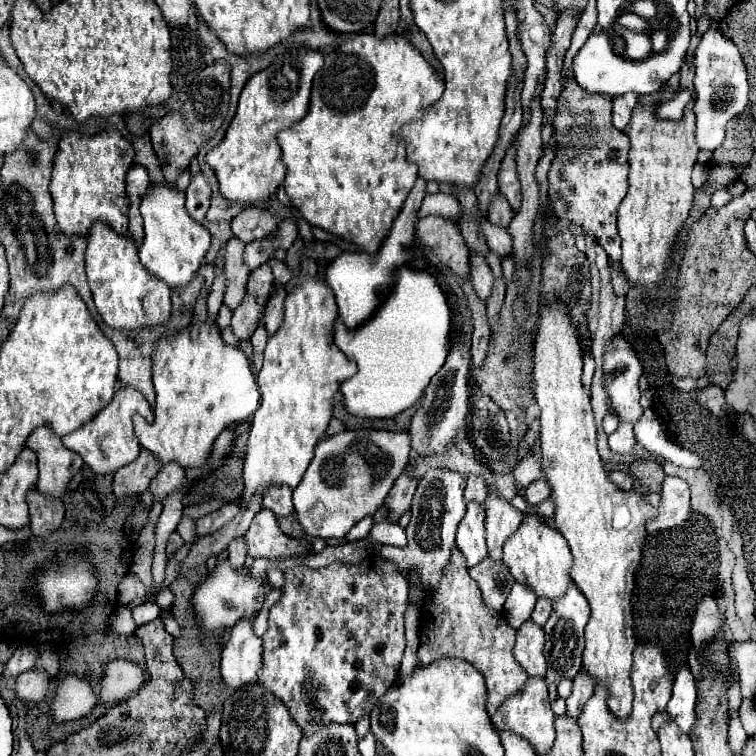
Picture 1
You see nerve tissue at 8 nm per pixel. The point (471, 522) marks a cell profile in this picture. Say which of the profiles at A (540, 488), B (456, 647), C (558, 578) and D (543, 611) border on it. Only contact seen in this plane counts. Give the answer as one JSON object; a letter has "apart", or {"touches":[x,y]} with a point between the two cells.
{"A":"apart","B":{"touches":[462,555]},"C":"apart","D":"apart"}

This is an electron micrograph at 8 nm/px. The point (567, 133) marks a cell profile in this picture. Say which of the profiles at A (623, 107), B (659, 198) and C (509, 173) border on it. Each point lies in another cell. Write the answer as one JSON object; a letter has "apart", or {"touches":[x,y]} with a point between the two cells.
{"A":{"touches":[611,118]},"B":{"touches":[624,195]},"C":"apart"}

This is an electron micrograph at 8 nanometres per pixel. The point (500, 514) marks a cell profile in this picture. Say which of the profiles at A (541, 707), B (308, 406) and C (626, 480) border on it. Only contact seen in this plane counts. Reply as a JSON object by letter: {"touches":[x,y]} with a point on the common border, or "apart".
{"A":"apart","B":"apart","C":"apart"}

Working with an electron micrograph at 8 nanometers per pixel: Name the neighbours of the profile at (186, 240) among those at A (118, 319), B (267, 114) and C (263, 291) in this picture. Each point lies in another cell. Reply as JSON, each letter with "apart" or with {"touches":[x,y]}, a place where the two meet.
{"A":{"touches":[151,272]},"B":"apart","C":"apart"}

